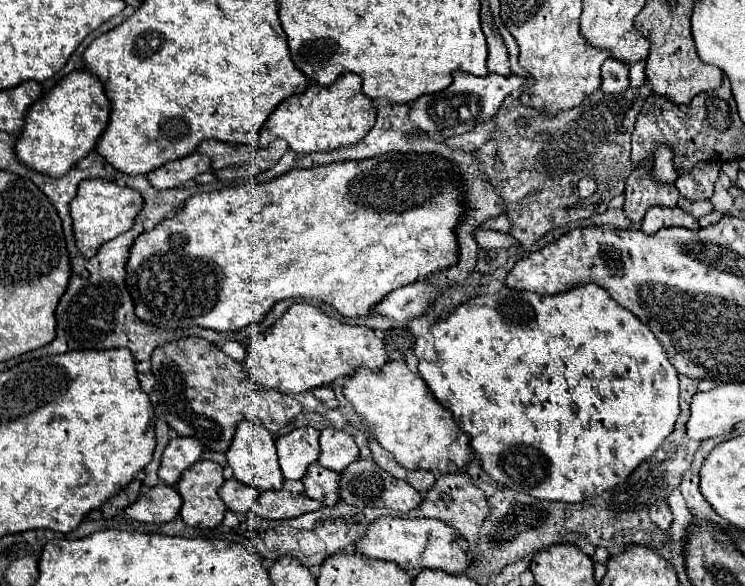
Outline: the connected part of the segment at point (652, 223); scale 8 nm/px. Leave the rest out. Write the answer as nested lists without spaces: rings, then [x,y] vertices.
[[[652,206],[644,220],[642,220],[642,230],[646,234],[652,234],[652,232],[658,232],[660,228],[668,228],[668,226],[682,226],[682,228],[688,228],[688,230],[700,230],[700,224],[698,220],[684,212],[682,208],[662,208],[662,206]]]

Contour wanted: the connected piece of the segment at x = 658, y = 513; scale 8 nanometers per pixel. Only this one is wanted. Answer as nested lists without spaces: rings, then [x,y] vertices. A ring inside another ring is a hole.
[[[658,500],[658,502],[650,508],[650,520],[652,520],[658,528],[662,528],[662,530],[668,530],[668,528],[670,528],[670,524],[672,524],[672,512],[670,512],[670,508],[666,506],[664,500]]]

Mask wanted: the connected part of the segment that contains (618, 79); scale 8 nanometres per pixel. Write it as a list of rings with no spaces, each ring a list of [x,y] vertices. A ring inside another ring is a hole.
[[[608,58],[602,66],[602,90],[608,94],[616,94],[622,92],[630,86],[630,76],[628,76],[630,66],[616,60],[616,58]]]

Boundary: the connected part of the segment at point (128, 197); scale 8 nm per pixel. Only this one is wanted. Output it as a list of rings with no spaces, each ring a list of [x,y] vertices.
[[[102,178],[84,180],[82,186],[78,186],[74,202],[70,204],[70,214],[74,220],[74,236],[80,254],[84,258],[92,258],[104,242],[128,232],[134,226],[140,210],[142,210],[142,194],[136,188],[118,186],[116,182]]]

